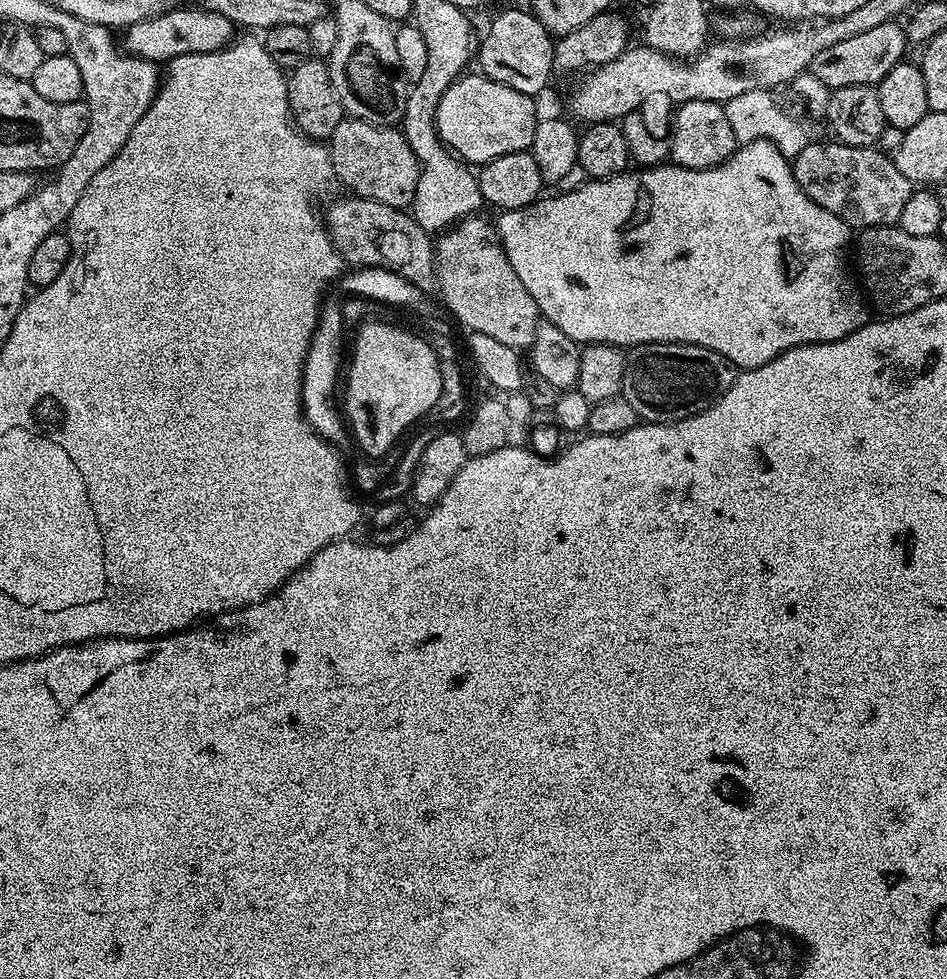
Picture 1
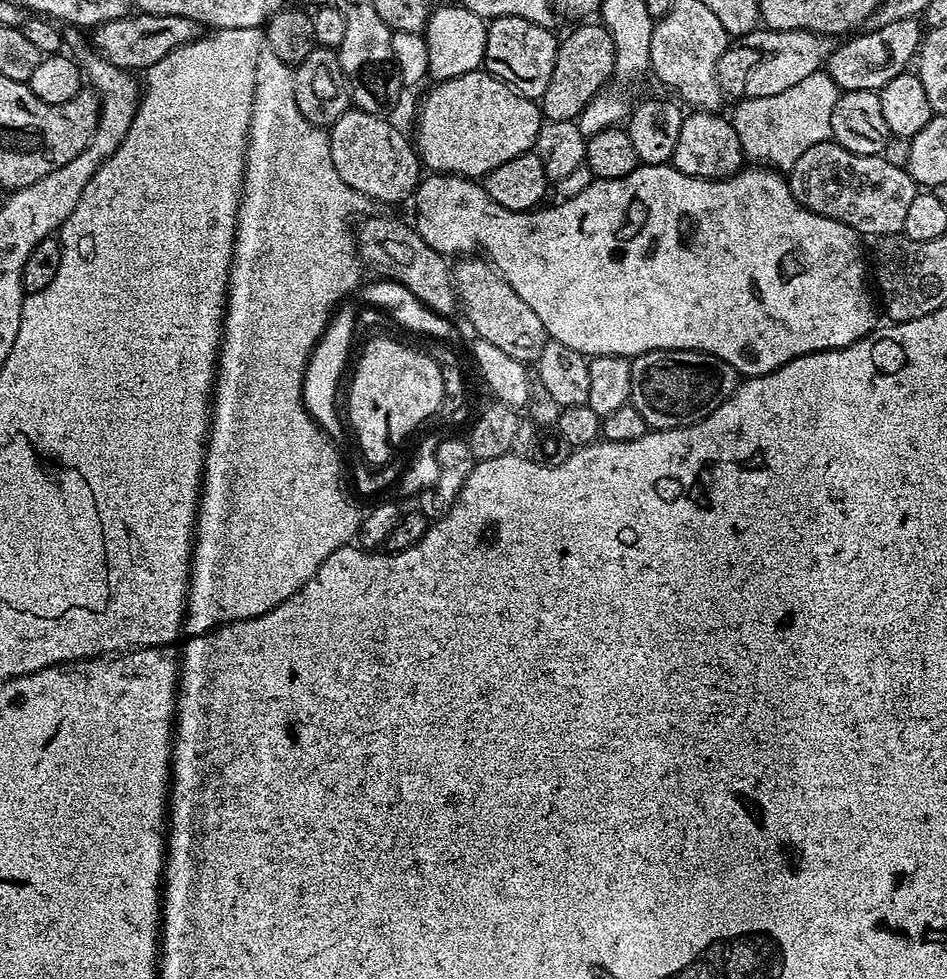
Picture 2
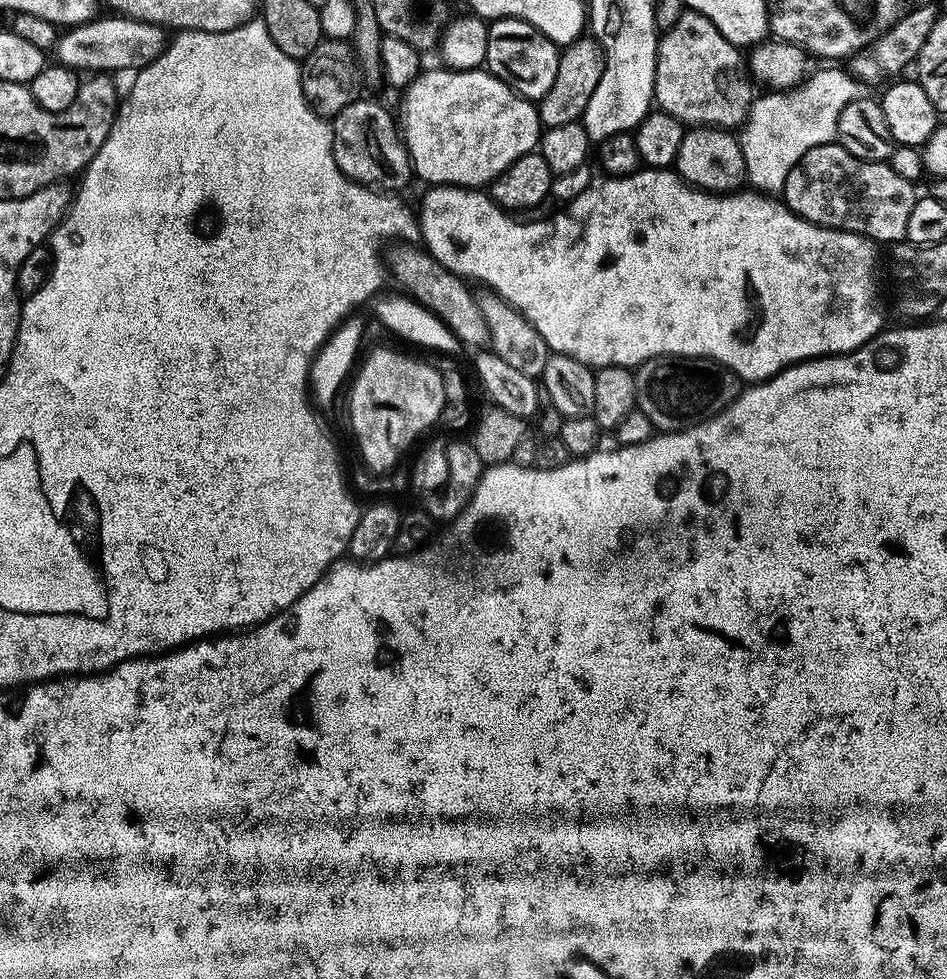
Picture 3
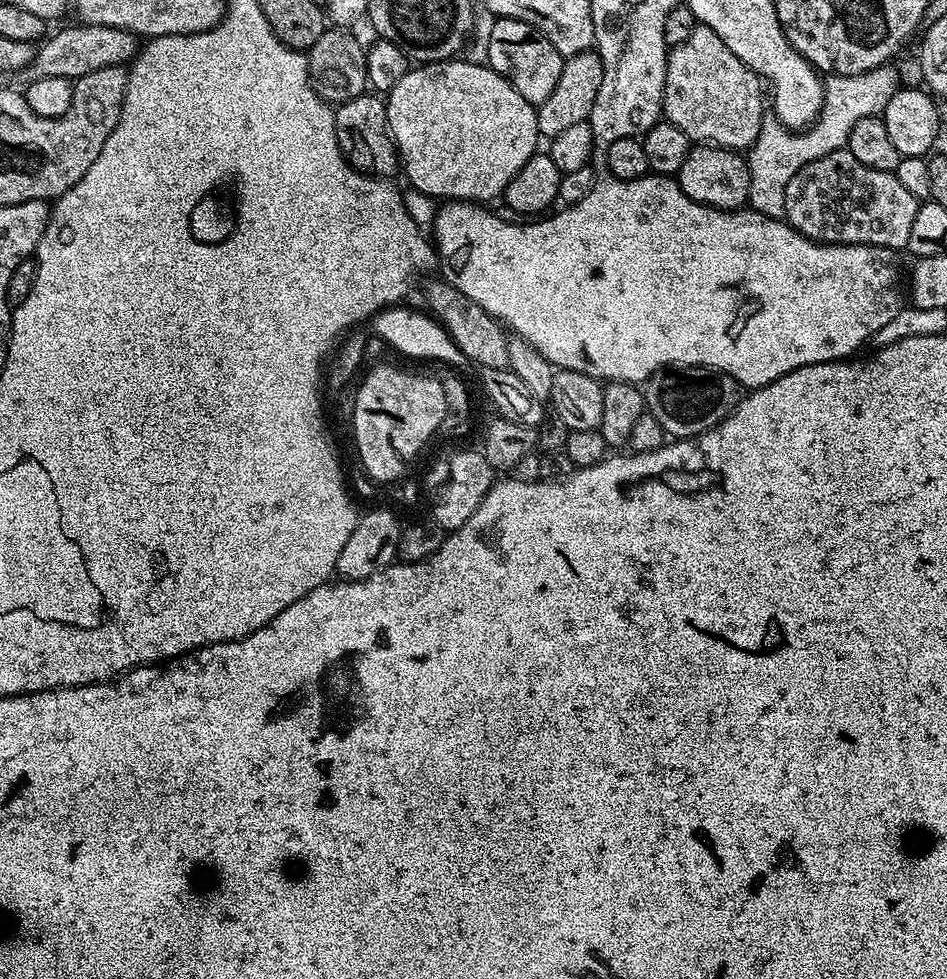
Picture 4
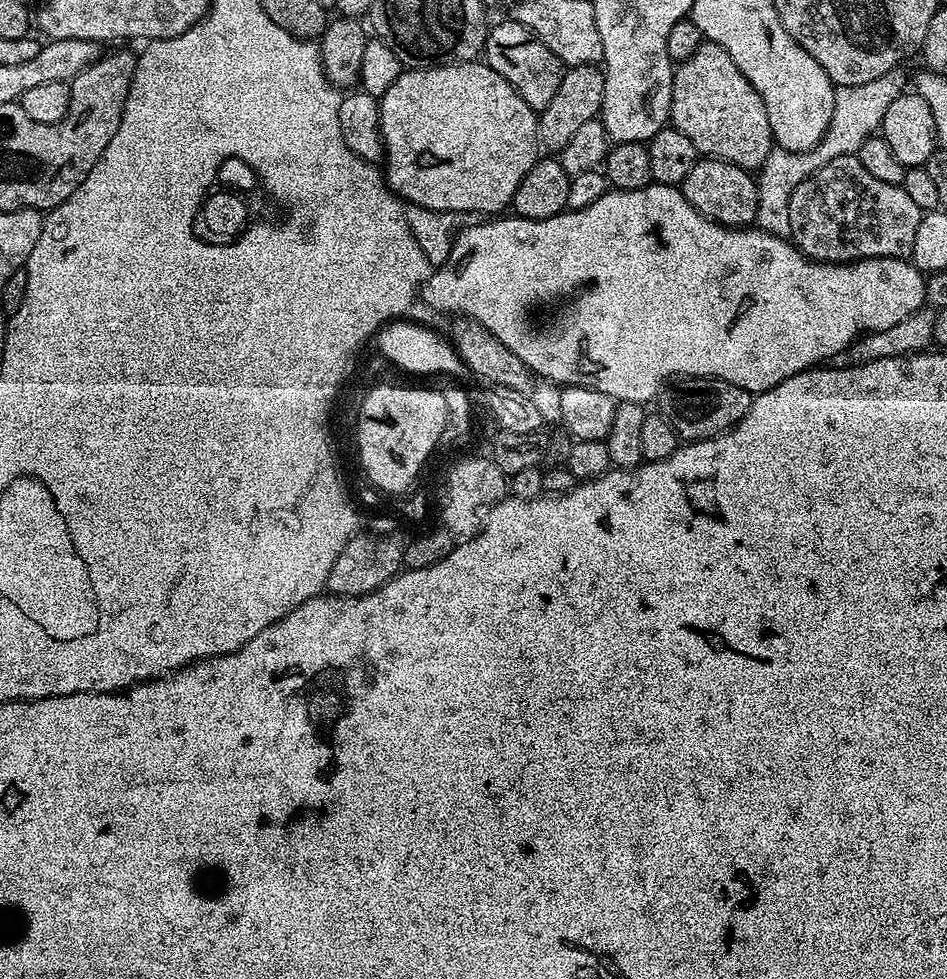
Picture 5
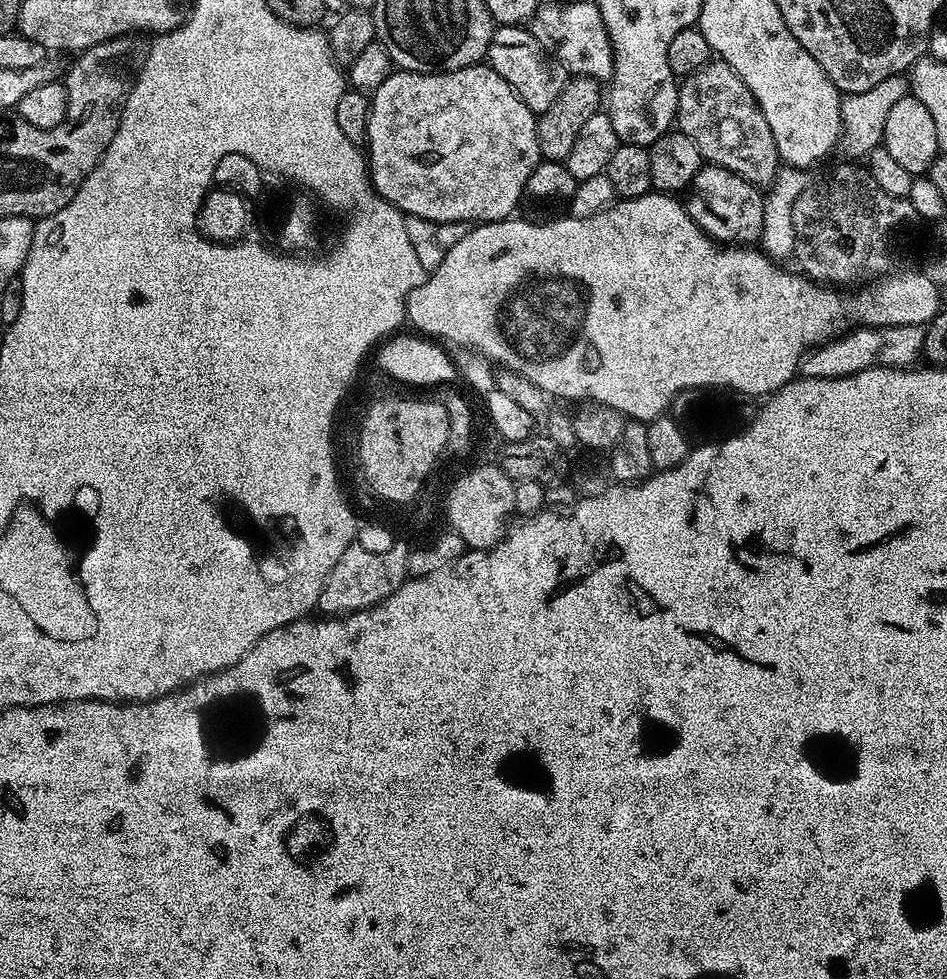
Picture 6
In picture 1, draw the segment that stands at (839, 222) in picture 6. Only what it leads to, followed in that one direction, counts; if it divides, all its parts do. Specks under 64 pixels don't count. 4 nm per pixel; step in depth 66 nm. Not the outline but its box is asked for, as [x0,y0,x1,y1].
[791,142,914,229]

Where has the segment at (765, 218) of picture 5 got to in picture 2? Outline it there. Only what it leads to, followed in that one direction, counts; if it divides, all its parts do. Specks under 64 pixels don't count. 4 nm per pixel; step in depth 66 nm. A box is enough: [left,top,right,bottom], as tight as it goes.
[730,70,841,170]

